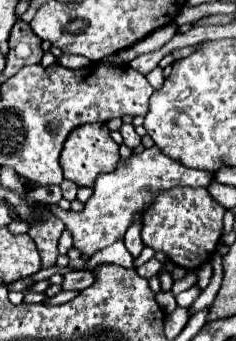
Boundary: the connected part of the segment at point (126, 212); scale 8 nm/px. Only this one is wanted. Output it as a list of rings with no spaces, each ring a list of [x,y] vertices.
[[[151,146],[139,154],[133,152],[129,158],[119,160],[113,172],[99,174],[93,186],[93,196],[83,204],[81,212],[63,210],[55,206],[53,214],[61,218],[65,228],[71,232],[73,246],[83,256],[93,256],[95,252],[123,240],[129,226],[133,226],[135,216],[145,216],[145,212],[149,210],[149,206],[157,200],[161,192],[177,188],[177,186],[209,188],[211,182],[213,182],[211,172],[187,168],[179,164],[179,160],[171,160],[169,156],[163,156],[163,152],[159,152],[157,146]]]

